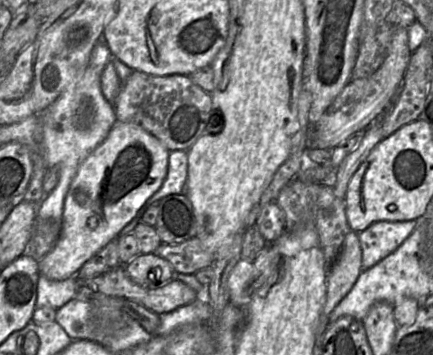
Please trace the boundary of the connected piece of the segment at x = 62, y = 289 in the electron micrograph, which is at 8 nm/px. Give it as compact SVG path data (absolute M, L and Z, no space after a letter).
M40 273L36 308L51 307L57 310L74 299L76 295L76 277L57 281Z

